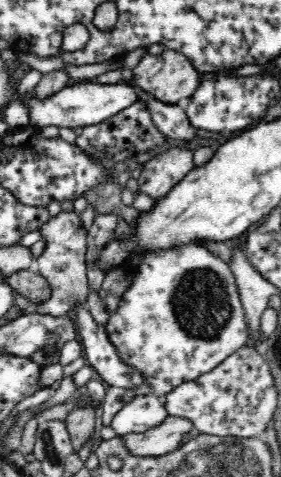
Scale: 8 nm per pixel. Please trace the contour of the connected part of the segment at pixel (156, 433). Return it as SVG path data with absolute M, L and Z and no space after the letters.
M168 416L157 427L143 433L127 434L122 439L131 455L159 457L175 451L185 435L195 433L196 430L190 419Z

